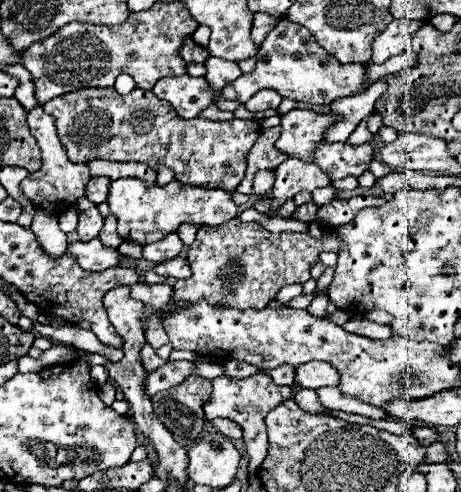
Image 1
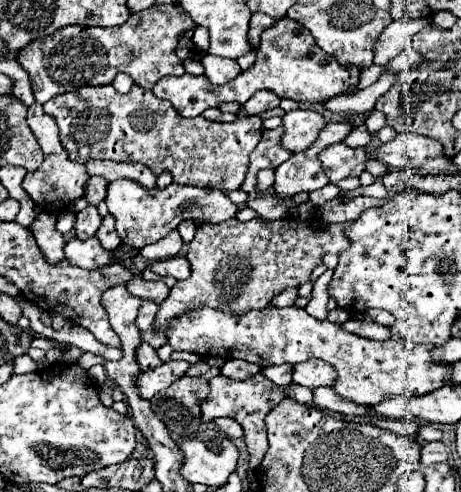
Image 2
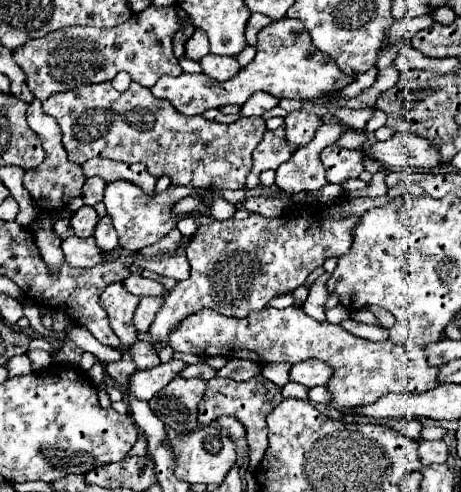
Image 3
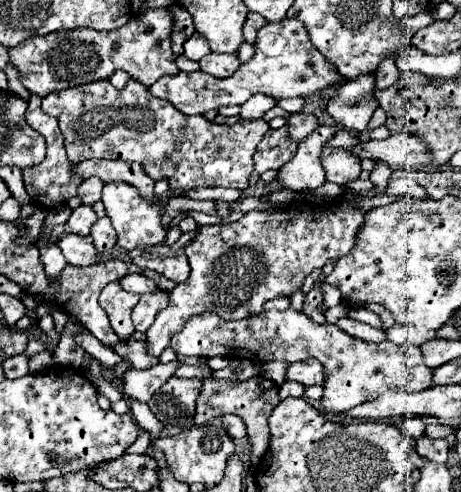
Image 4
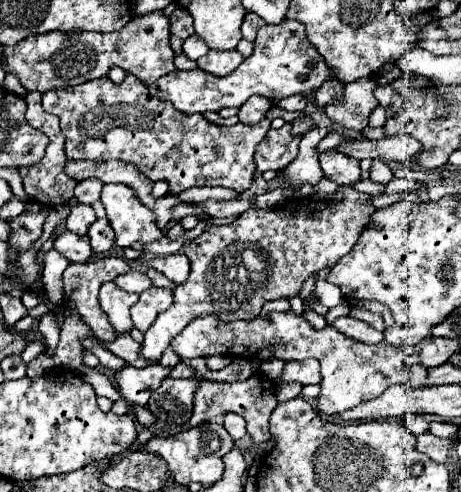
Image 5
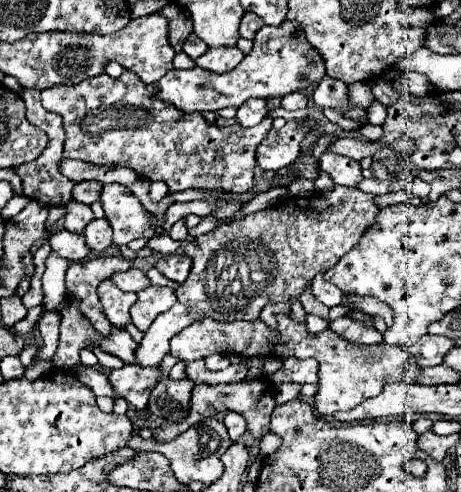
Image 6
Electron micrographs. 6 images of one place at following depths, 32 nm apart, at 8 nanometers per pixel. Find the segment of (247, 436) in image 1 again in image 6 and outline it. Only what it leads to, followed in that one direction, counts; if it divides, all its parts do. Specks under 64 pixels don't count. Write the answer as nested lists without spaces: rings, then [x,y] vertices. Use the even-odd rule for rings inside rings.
[[[258,378],[258,380],[250,380],[250,382],[238,382],[238,384],[218,384],[218,386],[196,386],[192,392],[192,400],[190,400],[190,412],[188,418],[180,420],[180,422],[168,422],[164,420],[158,428],[154,428],[152,440],[156,442],[168,442],[174,440],[180,432],[184,432],[188,426],[194,426],[196,422],[216,416],[218,412],[228,412],[234,410],[238,414],[242,414],[248,422],[248,430],[256,436],[262,438],[268,430],[270,430],[270,414],[274,410],[274,394],[272,394],[272,384],[268,384],[266,378]]]

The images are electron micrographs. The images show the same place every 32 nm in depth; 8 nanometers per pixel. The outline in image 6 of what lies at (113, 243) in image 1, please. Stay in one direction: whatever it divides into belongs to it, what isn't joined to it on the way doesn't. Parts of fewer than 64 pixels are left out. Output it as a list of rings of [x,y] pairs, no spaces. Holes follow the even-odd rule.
[[[106,218],[92,220],[84,228],[82,236],[86,238],[86,244],[88,244],[88,248],[92,252],[104,252],[112,244],[112,228],[110,228],[110,224],[108,224]]]

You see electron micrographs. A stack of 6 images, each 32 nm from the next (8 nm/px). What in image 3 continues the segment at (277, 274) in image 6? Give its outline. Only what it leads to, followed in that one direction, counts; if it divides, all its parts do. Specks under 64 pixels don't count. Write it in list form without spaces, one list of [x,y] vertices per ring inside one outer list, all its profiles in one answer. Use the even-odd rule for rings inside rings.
[[[298,204],[290,206],[282,216],[266,218],[258,212],[252,212],[244,220],[224,220],[214,222],[208,226],[198,226],[194,238],[186,246],[186,256],[192,266],[190,278],[184,282],[178,282],[166,296],[164,308],[156,314],[154,324],[150,326],[148,334],[154,338],[154,352],[160,352],[164,346],[168,346],[168,336],[172,334],[172,328],[180,326],[180,320],[192,312],[200,312],[200,308],[212,308],[220,312],[222,316],[232,318],[244,318],[248,312],[260,312],[272,298],[294,292],[298,286],[304,284],[308,274],[322,266],[328,258],[344,256],[352,246],[352,232],[356,224],[360,222],[360,216],[344,216],[340,220],[328,218],[318,208],[306,208],[306,212],[298,212]]]

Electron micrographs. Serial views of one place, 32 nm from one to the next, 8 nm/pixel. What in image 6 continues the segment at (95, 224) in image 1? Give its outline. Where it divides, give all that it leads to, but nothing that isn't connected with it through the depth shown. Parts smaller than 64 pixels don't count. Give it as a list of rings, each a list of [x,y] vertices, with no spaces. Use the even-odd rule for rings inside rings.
[[[70,200],[66,204],[66,216],[62,218],[62,226],[64,230],[68,232],[76,232],[76,234],[82,234],[82,230],[86,228],[86,224],[94,218],[92,210],[88,204],[80,204],[76,200]]]

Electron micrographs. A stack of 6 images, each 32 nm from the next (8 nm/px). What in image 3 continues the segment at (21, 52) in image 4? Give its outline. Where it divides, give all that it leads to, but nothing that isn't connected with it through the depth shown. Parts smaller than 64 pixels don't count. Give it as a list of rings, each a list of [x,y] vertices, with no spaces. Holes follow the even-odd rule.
[[[148,6],[118,28],[70,28],[52,32],[46,38],[28,40],[28,44],[12,52],[12,58],[26,74],[26,86],[38,100],[72,90],[78,84],[110,82],[120,70],[128,72],[134,82],[152,88],[160,76],[178,76],[182,72],[178,58],[172,52],[172,36],[178,28],[180,24],[174,6]]]

